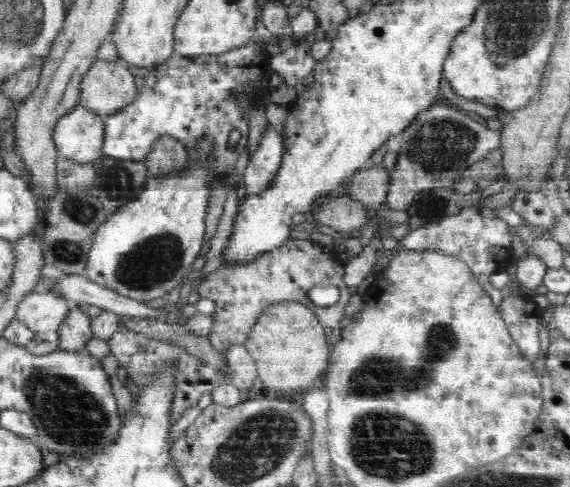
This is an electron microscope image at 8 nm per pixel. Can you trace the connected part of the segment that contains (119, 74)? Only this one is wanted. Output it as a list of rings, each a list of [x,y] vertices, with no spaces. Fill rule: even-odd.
[[[119,57],[112,62],[94,61],[82,80],[79,104],[103,117],[132,104],[137,88],[128,65]]]

